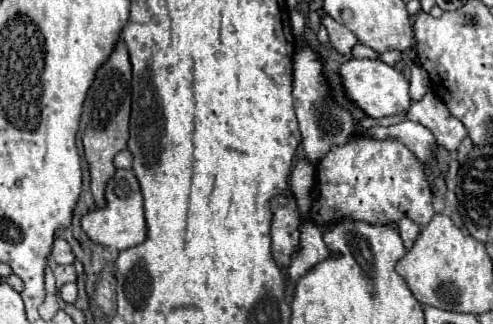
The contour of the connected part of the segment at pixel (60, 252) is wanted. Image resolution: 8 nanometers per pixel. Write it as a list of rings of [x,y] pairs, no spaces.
[[[62,238],[54,240],[54,246],[52,246],[52,252],[50,252],[50,258],[52,258],[56,264],[72,264],[72,262],[74,262],[74,254],[72,254],[68,242],[62,240]]]

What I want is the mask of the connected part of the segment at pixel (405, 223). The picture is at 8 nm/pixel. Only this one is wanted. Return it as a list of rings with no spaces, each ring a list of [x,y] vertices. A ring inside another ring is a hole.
[[[402,218],[402,220],[398,222],[398,228],[400,228],[400,236],[402,236],[402,240],[404,240],[404,246],[410,250],[412,244],[416,242],[418,234],[420,234],[420,226],[418,226],[416,222],[412,222],[410,218]]]

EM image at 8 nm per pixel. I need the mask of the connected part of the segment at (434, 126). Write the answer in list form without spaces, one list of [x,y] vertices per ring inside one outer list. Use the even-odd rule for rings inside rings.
[[[428,92],[420,102],[412,102],[406,118],[426,126],[446,150],[456,150],[466,136],[464,124],[450,114],[448,106],[434,92]]]

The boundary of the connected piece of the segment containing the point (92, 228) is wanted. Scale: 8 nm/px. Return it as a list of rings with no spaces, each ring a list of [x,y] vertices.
[[[116,170],[112,180],[106,186],[106,204],[102,208],[88,210],[82,216],[82,230],[94,244],[110,246],[116,250],[126,250],[130,246],[140,244],[146,238],[146,222],[142,208],[142,194],[138,180],[132,170]]]

